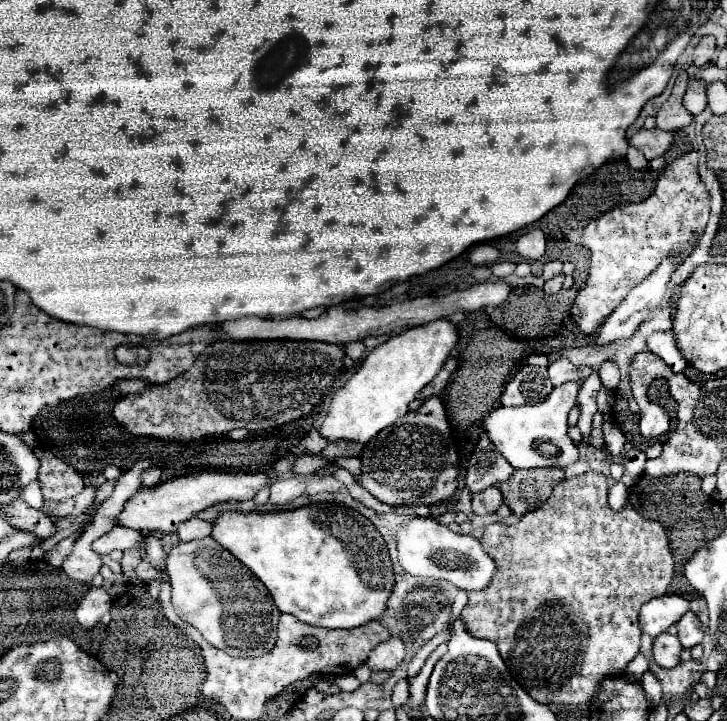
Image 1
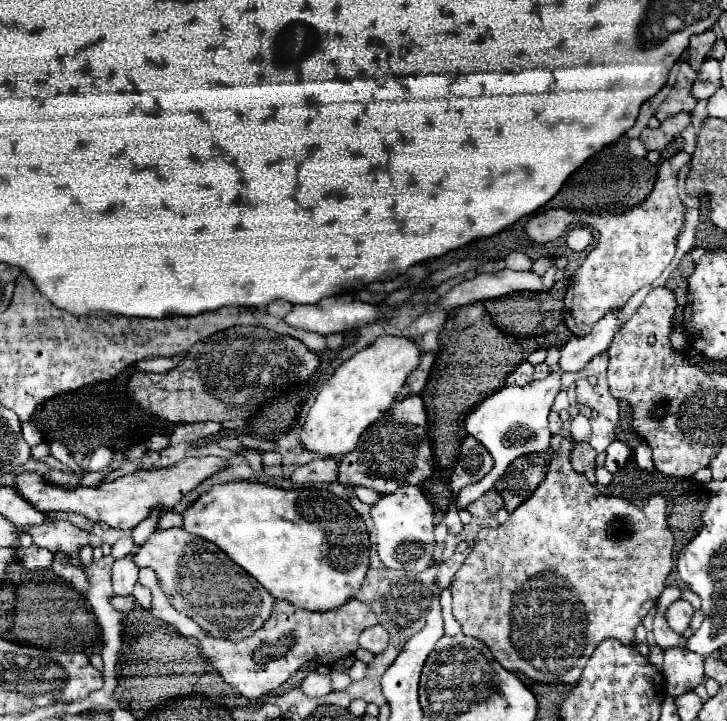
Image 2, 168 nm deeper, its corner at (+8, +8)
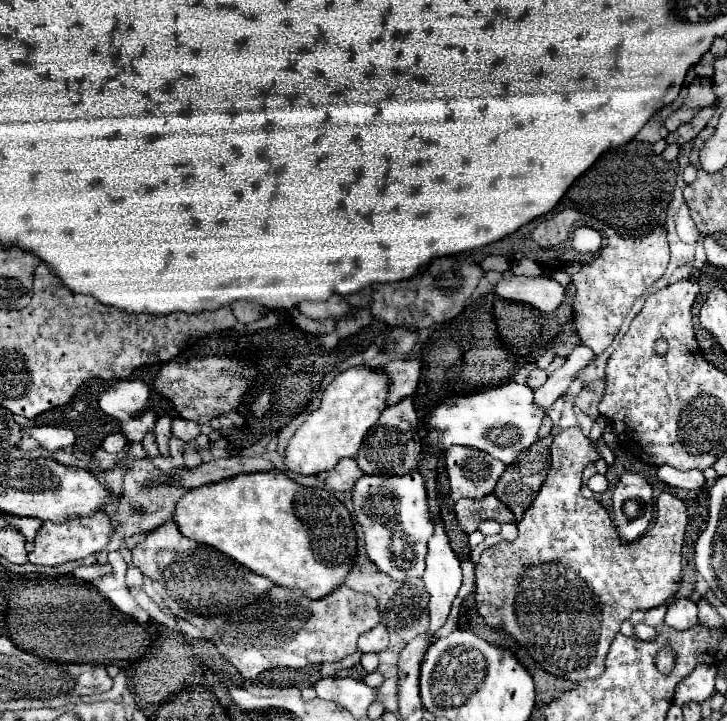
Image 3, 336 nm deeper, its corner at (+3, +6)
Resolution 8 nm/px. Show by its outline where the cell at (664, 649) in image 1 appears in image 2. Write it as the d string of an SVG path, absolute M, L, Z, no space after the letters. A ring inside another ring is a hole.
M686 648L664 650L664 678L666 692L676 698L698 686L704 678L704 658Z

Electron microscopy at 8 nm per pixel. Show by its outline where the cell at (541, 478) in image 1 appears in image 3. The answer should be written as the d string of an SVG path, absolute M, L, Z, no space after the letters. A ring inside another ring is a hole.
M551 436L539 440L537 446L527 448L513 464L507 466L503 476L497 480L495 496L511 508L517 520L523 518L529 504L535 500L543 480L549 472L549 446Z

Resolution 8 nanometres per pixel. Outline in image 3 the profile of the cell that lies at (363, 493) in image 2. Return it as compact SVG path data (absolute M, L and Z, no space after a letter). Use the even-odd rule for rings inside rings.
M343 458L331 472L317 474L319 480L323 480L325 484L333 486L333 490L339 490L339 492L351 492L355 482L361 476L363 476L363 472L353 458Z

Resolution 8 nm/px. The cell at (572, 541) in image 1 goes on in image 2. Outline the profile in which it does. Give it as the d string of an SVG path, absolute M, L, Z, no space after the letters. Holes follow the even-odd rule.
M566 438L564 442L562 442L562 452L558 454L558 456L552 456L552 462L550 462L550 466L548 466L548 472L546 472L546 478L544 478L544 482L536 488L536 492L526 500L526 502L522 502L512 514L510 514L510 518L508 518L508 522L506 524L500 524L500 526L496 526L496 528L482 528L478 534L476 534L476 538L474 538L474 544L472 544L472 550L470 550L470 554L468 554L468 558L466 558L466 562L458 568L458 572L456 572L456 576L454 576L454 580L450 582L450 590L452 590L452 598L454 598L454 602L452 602L452 612L454 612L454 618L460 622L460 626L462 626L462 632L466 634L466 636L472 636L472 638L478 638L478 640L482 640L482 642L486 642L488 644L488 648L492 650L492 654L494 654L494 658L506 668L506 670L510 670L510 672L520 672L520 674L524 674L526 678L530 678L530 680L534 680L534 682L544 682L544 684L552 684L552 682L564 682L564 684L576 684L578 682L578 678L580 678L580 674L582 674L582 670L584 670L584 666L586 666L586 662L588 662L588 658L592 656L592 652L596 650L596 646L602 642L602 640L606 640L606 638L616 638L616 640L620 640L622 644L632 644L632 640L634 640L634 630L636 630L636 626L642 622L642 618L654 608L654 602L656 602L656 598L662 594L662 590L666 588L666 578L668 578L668 574L670 574L670 570L672 570L672 542L676 542L676 536L678 534L684 534L684 532L690 532L690 534L694 534L696 530L698 530L698 520L702 518L702 512L706 510L706 506L708 506L708 494L706 494L706 490L704 490L704 486L700 484L700 482L696 482L696 480L692 480L692 478L672 478L672 532L670 532L670 528L668 528L668 524L666 524L666 506L664 506L664 498L662 496L652 496L650 498L650 502L646 504L646 506L636 506L632 500L626 500L626 498L620 498L620 496L604 496L594 484L590 484L588 482L588 478L584 476L584 474L580 474L580 472L576 472L572 466L570 466L570 460L568 460L568 456L570 456L570 448L572 448L572 438ZM616 522L620 522L620 526L624 526L624 530L618 530L616 528L616 534L612 536L610 534L610 530L612 530L612 526L616 524Z

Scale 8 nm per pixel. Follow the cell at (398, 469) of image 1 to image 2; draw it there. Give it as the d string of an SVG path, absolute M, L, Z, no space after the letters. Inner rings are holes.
M418 394L394 402L394 406L364 430L358 446L340 460L338 482L344 486L364 486L382 494L392 494L400 486L420 486L432 476L432 448L428 436L428 416Z

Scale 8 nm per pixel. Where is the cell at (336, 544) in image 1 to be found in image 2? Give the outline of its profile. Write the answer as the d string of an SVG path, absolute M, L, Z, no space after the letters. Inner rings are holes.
M258 482L218 484L184 510L184 530L216 544L274 598L288 600L296 608L310 612L328 612L350 602L370 568L370 542L364 542L370 536L364 518L346 500L328 490L280 490ZM356 530L364 530L362 536L356 536Z

